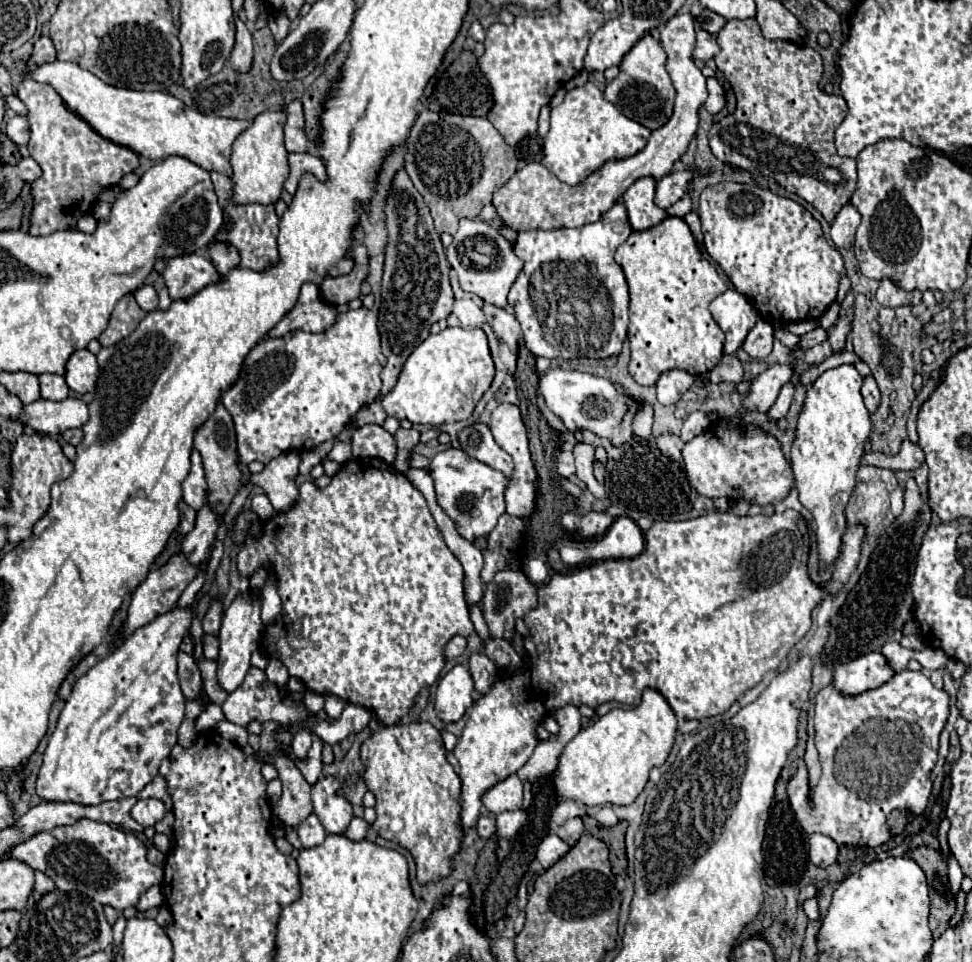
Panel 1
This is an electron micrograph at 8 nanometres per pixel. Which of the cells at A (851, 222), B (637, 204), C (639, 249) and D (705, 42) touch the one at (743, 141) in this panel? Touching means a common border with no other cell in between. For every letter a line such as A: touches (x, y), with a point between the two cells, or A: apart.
A: touches (838, 210)
B: apart
C: apart
D: touches (718, 45)

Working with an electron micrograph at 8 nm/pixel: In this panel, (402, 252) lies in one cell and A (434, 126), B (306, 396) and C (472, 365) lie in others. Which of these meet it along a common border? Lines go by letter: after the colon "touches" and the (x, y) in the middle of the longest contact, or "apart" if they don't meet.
A: touches (423, 200)
B: touches (380, 371)
C: touches (398, 375)

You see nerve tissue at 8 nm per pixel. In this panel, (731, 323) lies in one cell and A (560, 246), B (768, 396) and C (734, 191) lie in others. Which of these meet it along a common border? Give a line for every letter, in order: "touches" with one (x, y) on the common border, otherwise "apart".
A: apart
B: apart
C: touches (749, 300)

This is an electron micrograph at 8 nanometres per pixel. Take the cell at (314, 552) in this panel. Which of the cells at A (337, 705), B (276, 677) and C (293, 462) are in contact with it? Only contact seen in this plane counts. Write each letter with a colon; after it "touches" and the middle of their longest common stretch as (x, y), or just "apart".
A: touches (337, 696)
B: touches (282, 663)
C: touches (294, 504)

